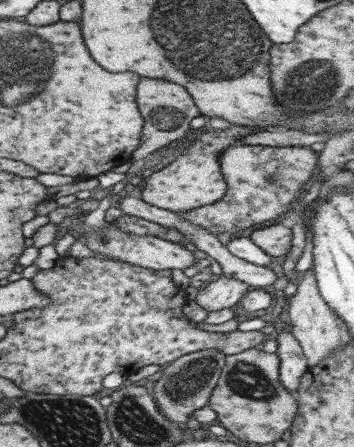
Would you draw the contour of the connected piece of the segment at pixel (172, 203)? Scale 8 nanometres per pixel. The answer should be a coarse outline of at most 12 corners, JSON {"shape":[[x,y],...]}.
{"shape":[[231,125],[147,180],[142,198],[180,214],[229,190],[219,158],[264,128]]}

